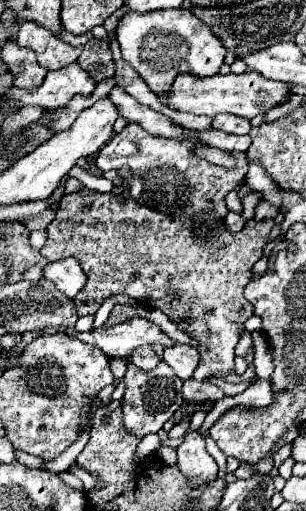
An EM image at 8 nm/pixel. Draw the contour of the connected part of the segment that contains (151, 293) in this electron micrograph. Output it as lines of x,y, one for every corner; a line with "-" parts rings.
84,189
84,191
80,191
80,193
64,195
64,197
60,199
60,207
58,207
58,211
56,211
54,221
52,221
52,223
48,225
48,229
46,229
48,239
46,239
44,247
40,249
40,253
42,253
48,261
66,259
66,257
74,257
74,259
80,261
80,265
82,265
82,269
84,269
84,273
86,273
86,277
88,277
84,289
74,297
74,305
76,305
80,317
82,317
82,315
94,315
94,313
100,309
102,301
108,299
108,297
112,297
112,295
128,295
128,297
136,299
140,305
144,305
144,307
148,307
148,309
160,309
162,313
166,313
166,315
170,317
170,321
174,321
182,331
190,333
192,337
196,337
196,339
200,341
200,355
204,357
204,361
200,361
200,369
196,369
194,379
196,379
196,381
206,381
206,379
210,379
210,377
214,377
214,375
218,375
218,373
234,373
234,347
236,347
236,343
238,343
238,339
240,339
244,321
246,321
248,317
252,317
252,313
254,313
252,305
250,305
250,303
246,301
246,297
244,297
244,287
246,287
248,281
252,279
252,267
254,267
254,263
262,257
262,249
264,249
264,245
268,243
266,237
268,237
268,233
270,233
272,227
274,227
274,221
260,221
260,223
256,223
256,221
252,219
252,221
248,221
248,223
244,225
244,229
242,229
240,233
232,235
232,233
228,233
228,231
224,229
222,221
212,221
212,219
208,217
208,213
206,213
206,215
200,213
200,217
192,217
192,219
180,217
180,215
178,215
178,217
172,217
172,215
160,213
160,211
156,211
156,209
148,209
148,207
136,205
136,201
132,201
132,199
126,201
126,199
122,199
122,195
116,197
116,195
110,195
110,193
96,193
96,191

